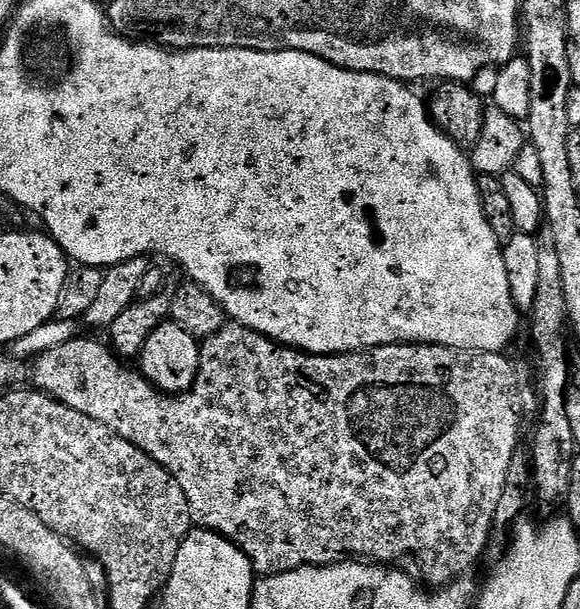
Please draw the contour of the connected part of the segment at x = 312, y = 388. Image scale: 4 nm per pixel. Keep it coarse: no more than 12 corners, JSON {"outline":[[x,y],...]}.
{"outline":[[235,322],[165,394],[30,380],[277,576],[448,586],[520,444],[498,352],[315,356]]}

